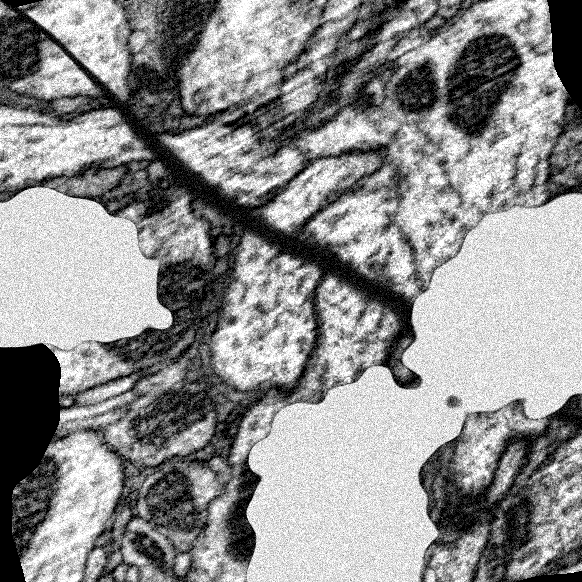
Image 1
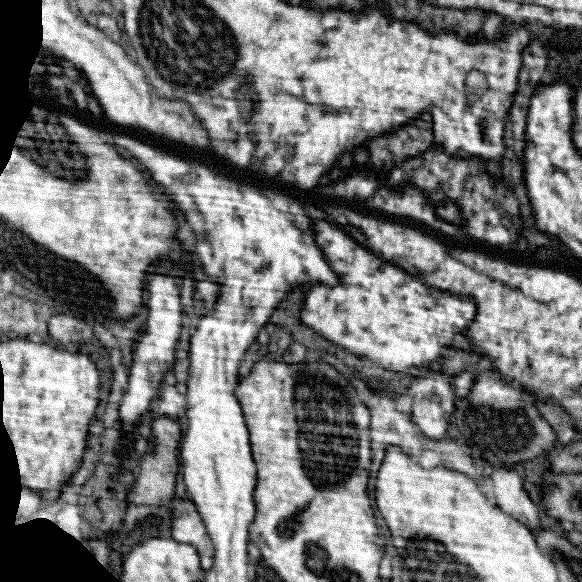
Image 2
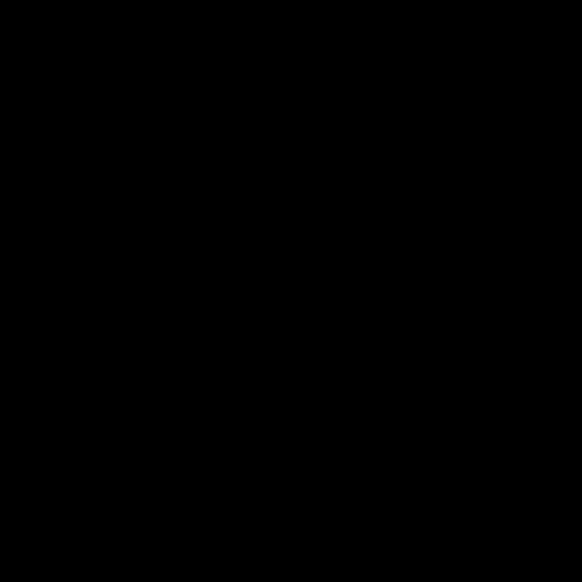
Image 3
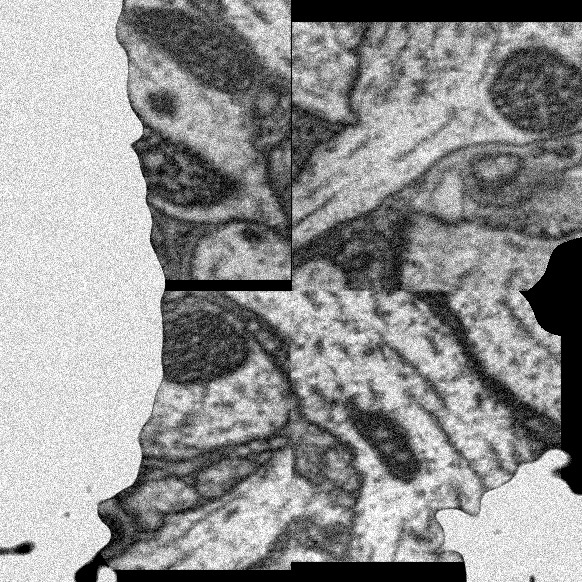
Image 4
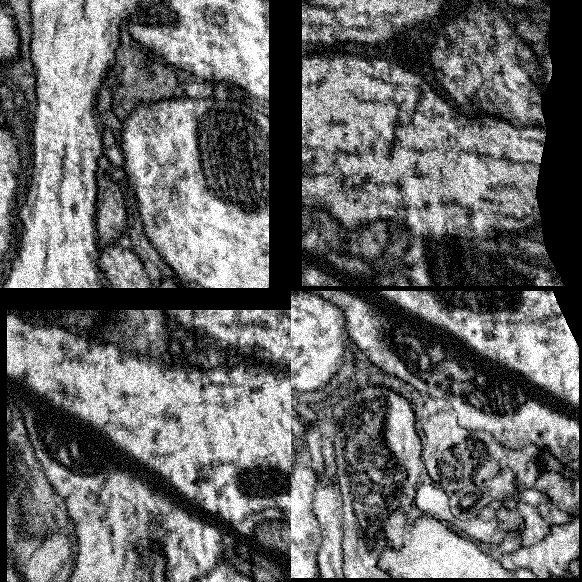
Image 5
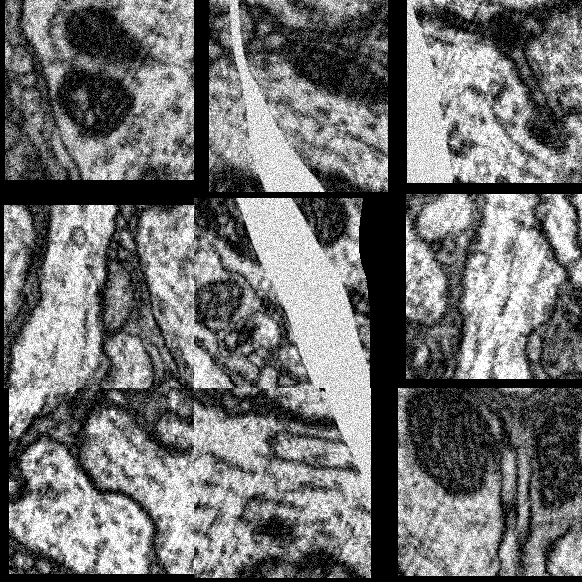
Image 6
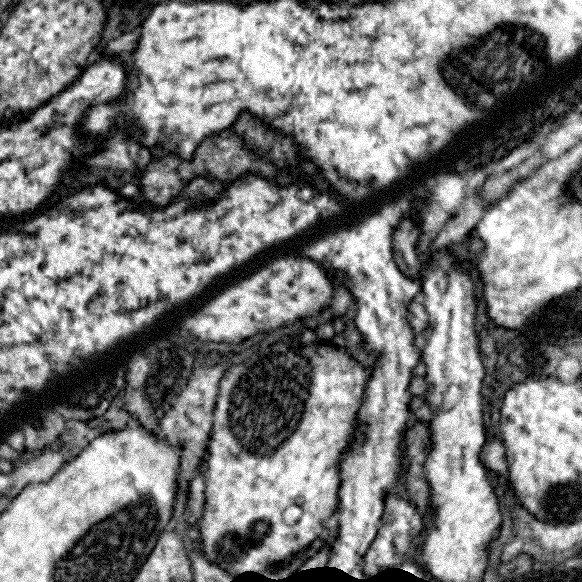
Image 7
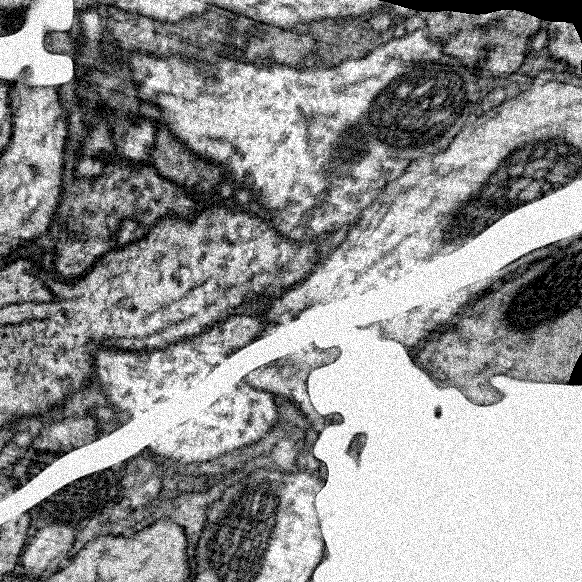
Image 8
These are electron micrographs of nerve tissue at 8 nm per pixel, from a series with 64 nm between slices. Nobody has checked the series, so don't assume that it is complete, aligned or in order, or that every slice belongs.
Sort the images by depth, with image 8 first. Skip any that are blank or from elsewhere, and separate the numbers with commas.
8, 2, 7, 1, 6, 5, 4

